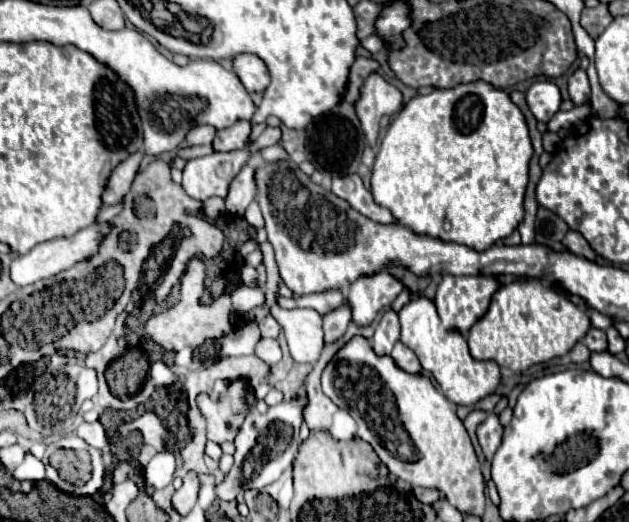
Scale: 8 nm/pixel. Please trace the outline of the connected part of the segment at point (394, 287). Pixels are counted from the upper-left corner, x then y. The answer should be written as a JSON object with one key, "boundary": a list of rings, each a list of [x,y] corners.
{"boundary":[[[381,271],[373,277],[359,277],[347,293],[347,303],[351,309],[351,319],[357,327],[367,327],[375,319],[375,315],[389,307],[395,297],[403,291],[399,279]]]}

